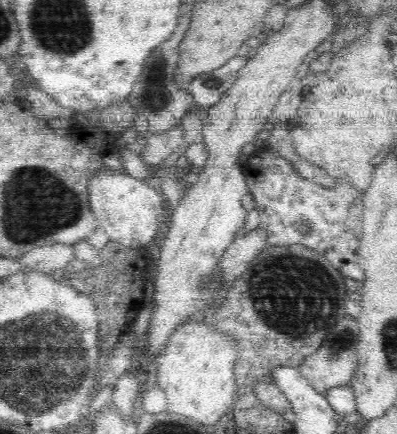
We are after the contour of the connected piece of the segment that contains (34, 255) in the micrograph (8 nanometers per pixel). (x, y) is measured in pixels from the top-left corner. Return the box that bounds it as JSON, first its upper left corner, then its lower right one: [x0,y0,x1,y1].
[18,243,72,275]

